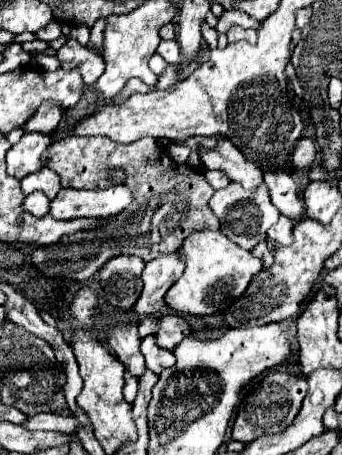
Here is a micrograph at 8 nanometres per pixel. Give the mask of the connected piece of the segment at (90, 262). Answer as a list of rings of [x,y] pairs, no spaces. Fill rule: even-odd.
[[[71,135],[65,139],[57,139],[47,147],[47,151],[43,153],[43,165],[53,169],[61,177],[61,187],[75,187],[75,189],[95,189],[95,187],[105,189],[113,183],[119,183],[119,181],[107,181],[105,173],[109,167],[123,167],[127,173],[127,179],[121,183],[125,183],[133,191],[135,201],[117,217],[109,217],[103,229],[83,231],[83,233],[77,233],[73,237],[63,237],[59,243],[35,249],[35,253],[31,255],[31,261],[41,271],[41,275],[67,277],[67,279],[75,279],[75,281],[85,283],[95,271],[99,271],[111,257],[115,257],[119,253],[137,255],[143,261],[151,261],[153,257],[157,257],[161,253],[171,253],[171,251],[179,249],[183,239],[195,231],[219,229],[219,221],[217,221],[215,213],[209,209],[209,199],[215,191],[205,181],[203,173],[193,169],[193,167],[187,167],[187,165],[177,165],[169,157],[167,149],[163,145],[159,145],[159,141],[155,141],[153,137],[143,137],[143,139],[137,139],[129,145],[119,145],[117,141],[109,141],[109,137],[77,137],[77,135]]]

